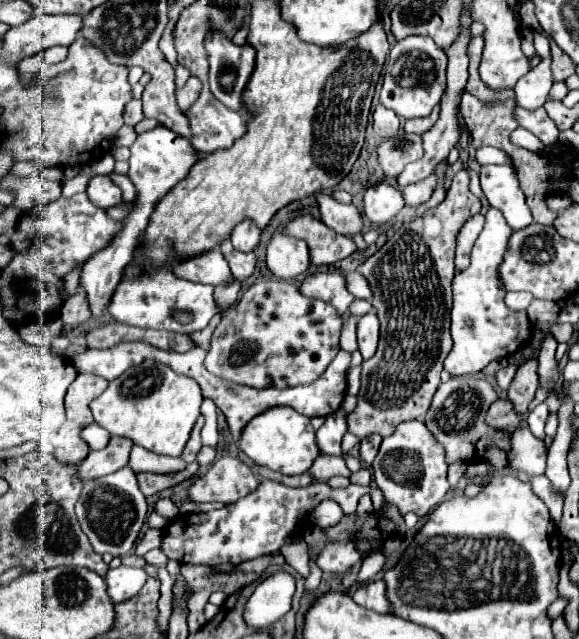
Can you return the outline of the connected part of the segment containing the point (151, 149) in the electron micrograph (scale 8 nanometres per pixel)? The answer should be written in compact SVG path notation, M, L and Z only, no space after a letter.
M163 125L137 135L135 143L131 145L131 159L129 159L129 173L127 173L127 177L131 179L131 183L135 185L135 191L137 191L135 199L131 201L131 211L125 219L121 219L121 229L113 235L111 243L107 247L103 247L101 251L97 251L83 265L83 273L79 279L87 291L87 301L89 301L93 317L101 315L101 311L107 307L115 287L121 281L123 267L133 259L133 251L149 223L151 213L155 211L155 205L171 187L175 187L181 179L185 179L185 175L197 161L199 161L199 151L195 151L193 145L185 137L181 137L179 133L175 135L175 131L171 131Z

